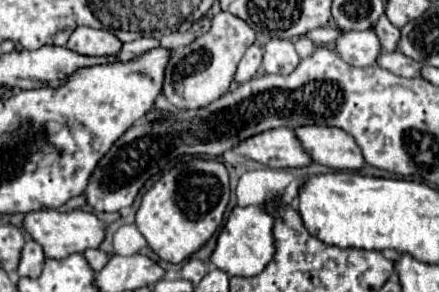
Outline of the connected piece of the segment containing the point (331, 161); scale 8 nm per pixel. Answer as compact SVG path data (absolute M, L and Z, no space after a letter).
M301 126L293 130L313 162L333 170L359 170L365 160L347 132L333 126Z

